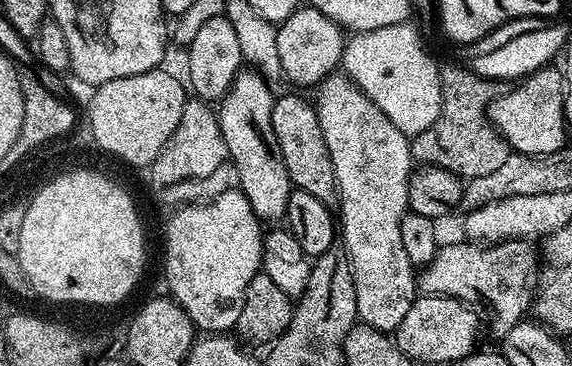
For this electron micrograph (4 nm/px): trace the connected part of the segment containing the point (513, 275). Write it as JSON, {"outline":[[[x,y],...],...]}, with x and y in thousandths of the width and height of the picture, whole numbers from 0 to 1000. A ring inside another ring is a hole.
{"outline":[[[802,656],[785,672],[771,669],[759,710],[731,749],[731,781],[741,803],[773,803],[780,814],[801,814],[808,825],[834,831],[848,825],[874,866],[876,904],[899,896],[925,855],[934,784],[941,770],[941,694],[916,656],[890,656],[865,667],[841,667],[823,656]]]}

